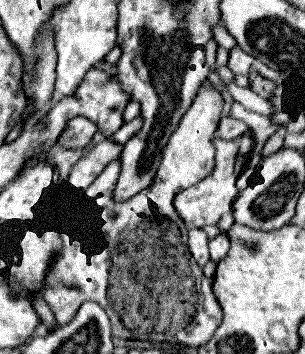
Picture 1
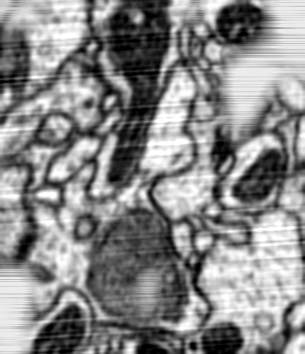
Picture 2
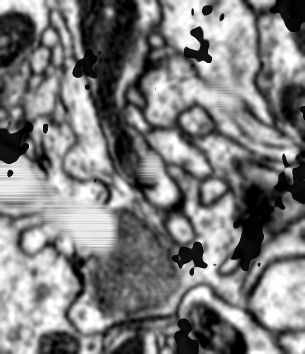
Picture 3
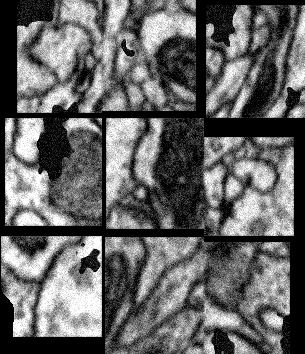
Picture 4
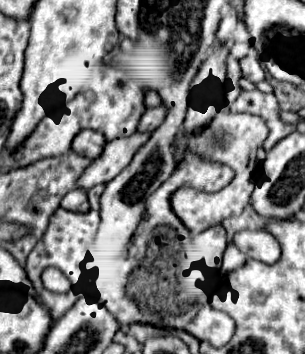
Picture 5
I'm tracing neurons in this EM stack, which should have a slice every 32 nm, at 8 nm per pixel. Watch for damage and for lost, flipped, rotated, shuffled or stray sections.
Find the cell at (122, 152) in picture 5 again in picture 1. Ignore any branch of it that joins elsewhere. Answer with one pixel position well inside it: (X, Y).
(83, 173)

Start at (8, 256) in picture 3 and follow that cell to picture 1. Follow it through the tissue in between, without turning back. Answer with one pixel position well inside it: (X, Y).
(268, 284)

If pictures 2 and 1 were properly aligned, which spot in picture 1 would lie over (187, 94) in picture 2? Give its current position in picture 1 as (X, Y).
(215, 109)

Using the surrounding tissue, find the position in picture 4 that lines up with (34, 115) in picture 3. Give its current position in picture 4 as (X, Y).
(80, 26)

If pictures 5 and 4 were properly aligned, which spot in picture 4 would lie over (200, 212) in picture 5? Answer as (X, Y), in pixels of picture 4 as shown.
(204, 148)

